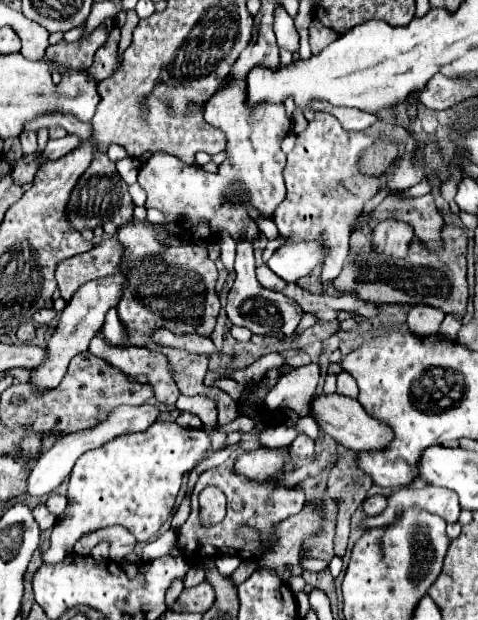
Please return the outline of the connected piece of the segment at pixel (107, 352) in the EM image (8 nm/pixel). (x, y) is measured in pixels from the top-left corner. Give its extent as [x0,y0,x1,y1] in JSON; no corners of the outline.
[88,336,180,409]

